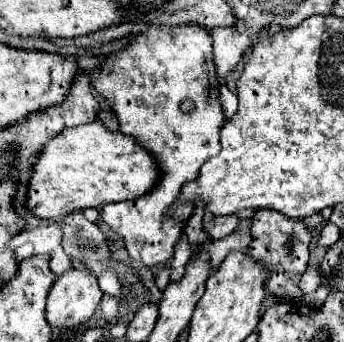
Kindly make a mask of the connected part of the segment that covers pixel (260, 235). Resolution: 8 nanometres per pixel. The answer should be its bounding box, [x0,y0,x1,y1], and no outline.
[249,210,313,300]

